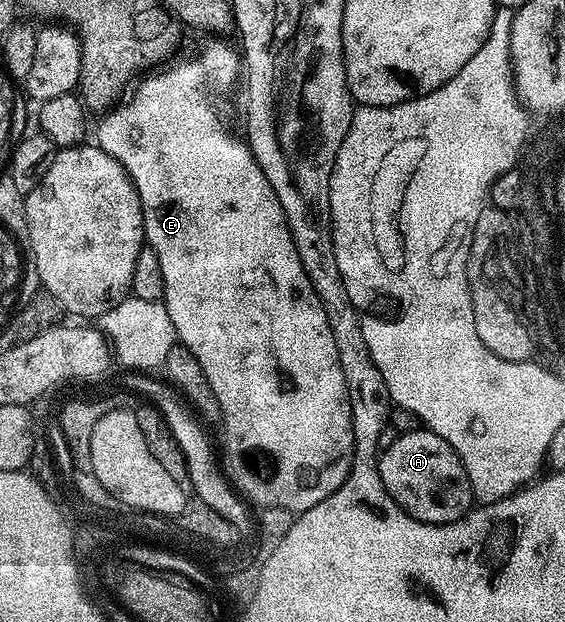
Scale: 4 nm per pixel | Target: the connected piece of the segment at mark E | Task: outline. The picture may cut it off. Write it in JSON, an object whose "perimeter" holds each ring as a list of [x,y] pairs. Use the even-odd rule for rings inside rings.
{"perimeter":[[[209,37],[198,55],[181,59],[178,63],[170,62],[146,74],[132,88],[133,96],[131,91],[128,98],[100,116],[101,124],[97,127],[95,143],[115,161],[119,161],[135,185],[143,213],[141,228],[145,231],[144,242],[152,247],[163,269],[163,302],[174,325],[174,333],[180,346],[188,349],[199,361],[203,377],[207,377],[207,385],[211,385],[211,393],[215,393],[215,401],[219,401],[220,422],[225,423],[225,451],[229,454],[229,467],[233,470],[231,479],[236,490],[250,504],[258,503],[258,508],[278,506],[279,509],[300,513],[331,497],[331,493],[335,493],[335,489],[339,489],[339,485],[343,485],[349,476],[355,446],[351,429],[351,405],[347,397],[347,381],[343,381],[343,369],[339,366],[339,349],[335,349],[335,337],[331,333],[331,325],[327,325],[327,313],[323,313],[319,297],[303,269],[303,261],[299,261],[299,253],[295,253],[295,241],[285,220],[283,205],[279,205],[275,189],[271,189],[271,181],[267,181],[248,142],[229,128],[229,103],[225,100],[225,94],[229,87],[236,85],[237,74],[240,71],[242,74],[243,59],[235,47],[233,52],[232,45],[225,42],[229,41],[221,37]]]}

